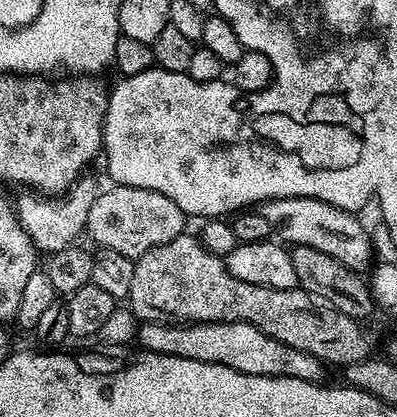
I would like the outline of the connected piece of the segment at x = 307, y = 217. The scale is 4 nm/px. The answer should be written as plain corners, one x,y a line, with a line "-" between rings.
285,197
261,202
256,212
268,219
271,234
287,246
316,247
316,251
324,251
324,255
340,259
340,263
344,263
349,269
366,271
371,268
370,233
349,209
341,209
332,203
311,197

